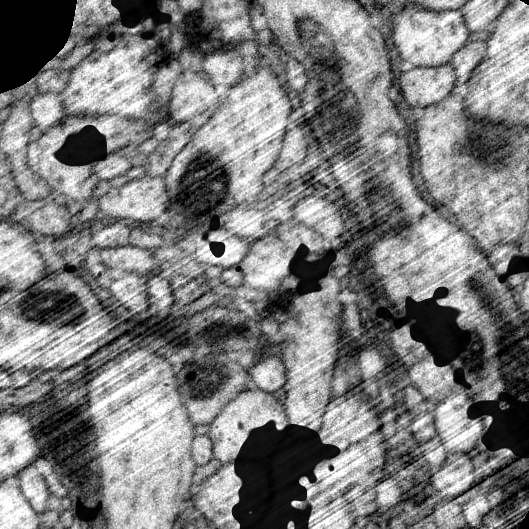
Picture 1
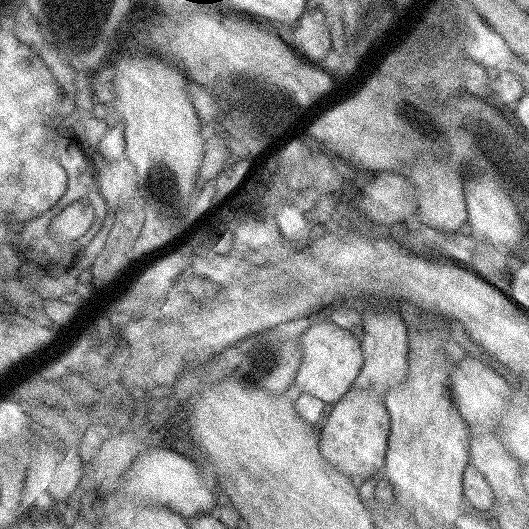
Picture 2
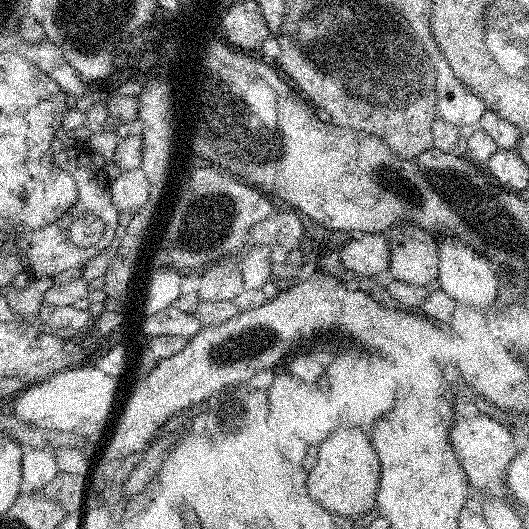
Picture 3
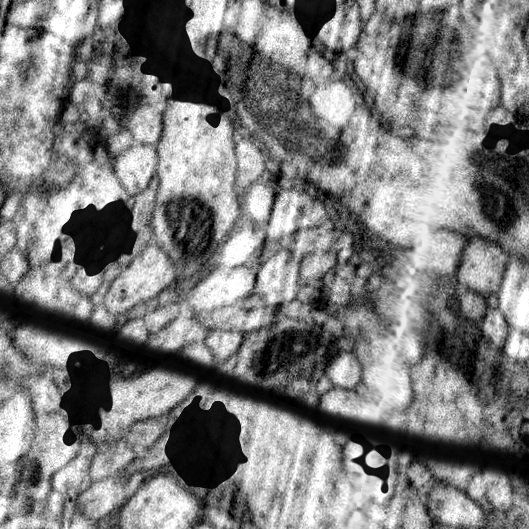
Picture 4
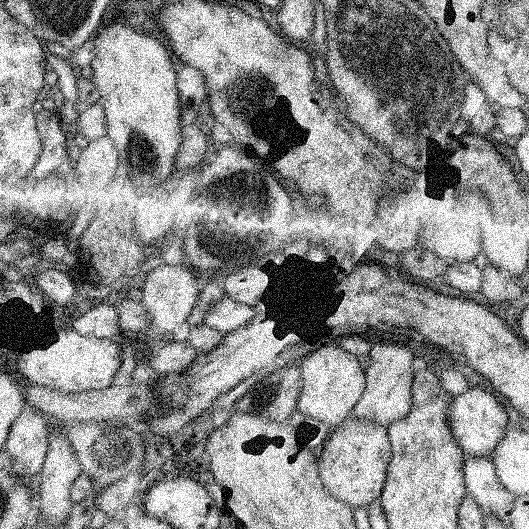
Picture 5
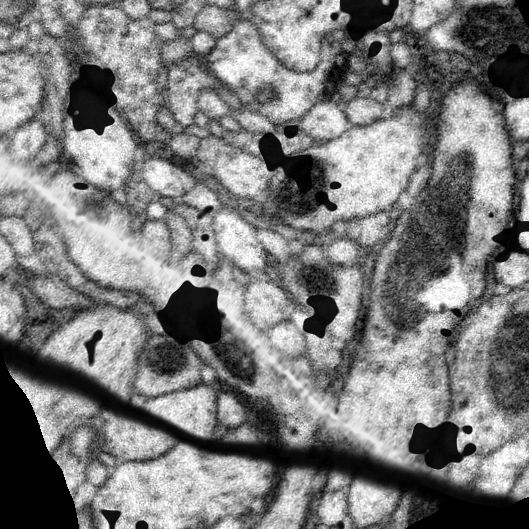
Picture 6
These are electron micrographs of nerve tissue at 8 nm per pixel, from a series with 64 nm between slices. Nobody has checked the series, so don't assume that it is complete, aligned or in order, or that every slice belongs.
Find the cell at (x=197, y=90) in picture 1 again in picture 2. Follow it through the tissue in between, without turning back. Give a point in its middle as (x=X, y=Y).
(x=118, y=180)

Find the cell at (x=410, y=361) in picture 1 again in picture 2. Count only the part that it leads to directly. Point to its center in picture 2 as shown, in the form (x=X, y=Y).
(x=392, y=199)

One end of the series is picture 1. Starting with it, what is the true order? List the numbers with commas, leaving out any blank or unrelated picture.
1, 4, 6, 3, 2, 5

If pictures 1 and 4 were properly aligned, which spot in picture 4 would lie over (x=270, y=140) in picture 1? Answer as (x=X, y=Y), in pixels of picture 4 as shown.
(x=226, y=162)

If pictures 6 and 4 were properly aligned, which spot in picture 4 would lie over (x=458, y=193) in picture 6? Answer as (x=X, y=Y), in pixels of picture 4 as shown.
(x=246, y=59)

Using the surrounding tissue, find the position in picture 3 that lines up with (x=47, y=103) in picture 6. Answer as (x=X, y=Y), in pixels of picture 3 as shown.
(x=5, y=439)

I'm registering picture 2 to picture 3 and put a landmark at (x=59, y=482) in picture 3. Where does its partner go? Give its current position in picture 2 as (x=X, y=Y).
(x=25, y=434)

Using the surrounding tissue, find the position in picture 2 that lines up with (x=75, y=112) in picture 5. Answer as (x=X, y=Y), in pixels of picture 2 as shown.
(x=96, y=139)

